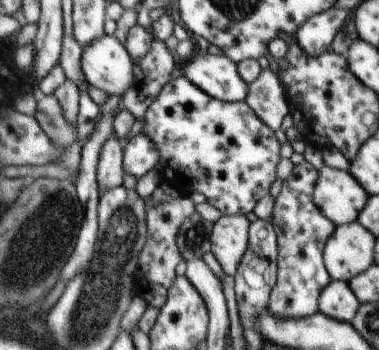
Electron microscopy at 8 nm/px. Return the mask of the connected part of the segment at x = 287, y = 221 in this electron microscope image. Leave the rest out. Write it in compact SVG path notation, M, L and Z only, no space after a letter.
M304 159L281 182L279 194L273 198L270 222L277 240L277 279L269 294L266 308L279 317L304 318L317 311L317 298L330 277L322 266L322 246L332 234L332 222L322 216L313 203L314 181L318 170Z

